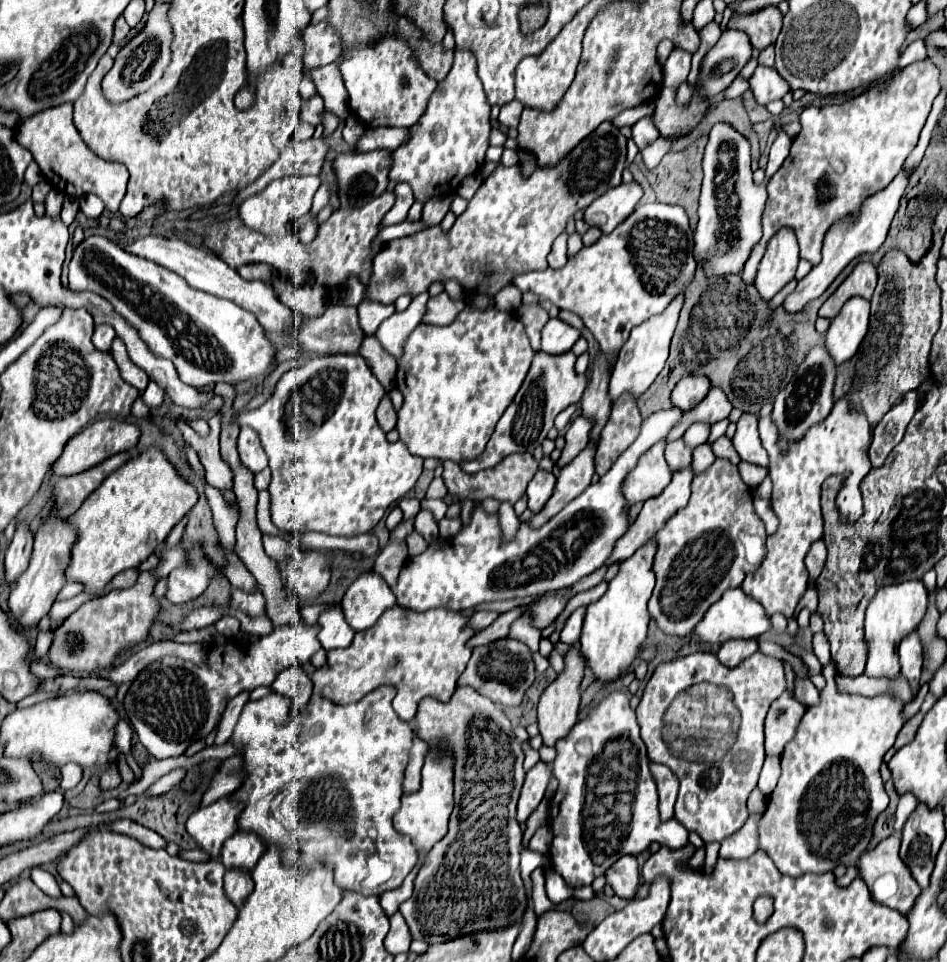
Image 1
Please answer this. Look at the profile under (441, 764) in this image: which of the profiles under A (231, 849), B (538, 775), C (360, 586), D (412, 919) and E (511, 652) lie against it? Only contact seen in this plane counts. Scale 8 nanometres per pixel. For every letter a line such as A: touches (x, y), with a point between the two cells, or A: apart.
A: apart
B: apart
C: apart
D: touches (453, 794)
E: apart

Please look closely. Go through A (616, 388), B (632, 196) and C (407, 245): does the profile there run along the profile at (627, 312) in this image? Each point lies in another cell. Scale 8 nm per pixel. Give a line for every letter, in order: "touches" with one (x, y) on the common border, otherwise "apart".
A: touches (648, 319)
B: touches (621, 223)
C: touches (527, 271)

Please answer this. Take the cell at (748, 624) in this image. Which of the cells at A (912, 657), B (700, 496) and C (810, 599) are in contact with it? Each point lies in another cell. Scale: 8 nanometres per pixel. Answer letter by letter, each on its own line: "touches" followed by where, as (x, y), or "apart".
A: apart
B: touches (713, 605)
C: apart

